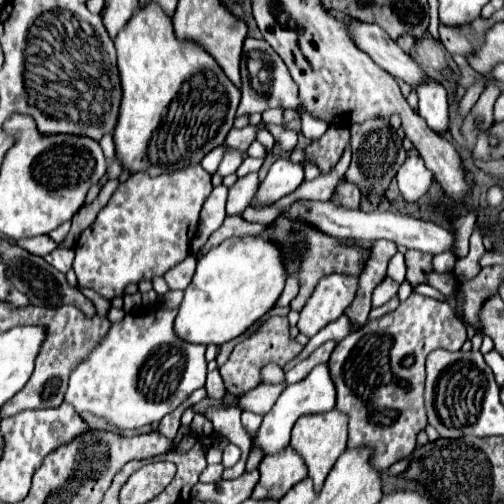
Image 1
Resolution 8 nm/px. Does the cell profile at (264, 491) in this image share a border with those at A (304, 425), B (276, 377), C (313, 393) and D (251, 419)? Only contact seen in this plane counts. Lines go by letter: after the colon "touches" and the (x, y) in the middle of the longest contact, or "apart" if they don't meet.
A: touches (301, 458)
B: apart
C: touches (277, 453)
D: apart

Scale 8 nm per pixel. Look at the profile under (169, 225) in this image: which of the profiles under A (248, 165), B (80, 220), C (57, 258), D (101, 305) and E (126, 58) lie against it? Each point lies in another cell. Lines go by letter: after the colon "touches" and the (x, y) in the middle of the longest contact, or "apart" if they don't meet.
A: apart
B: touches (96, 217)
C: touches (74, 257)
D: touches (97, 293)
E: touches (165, 173)

